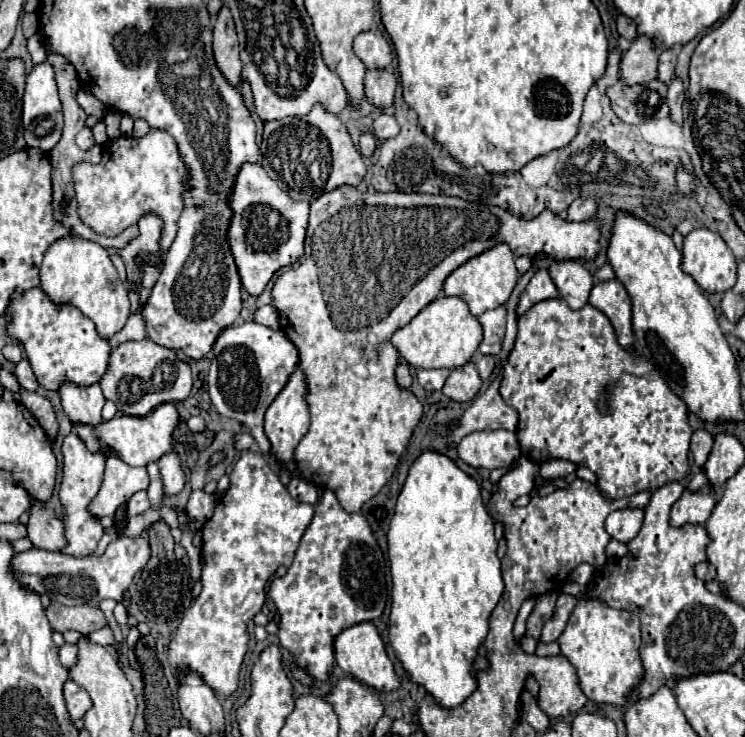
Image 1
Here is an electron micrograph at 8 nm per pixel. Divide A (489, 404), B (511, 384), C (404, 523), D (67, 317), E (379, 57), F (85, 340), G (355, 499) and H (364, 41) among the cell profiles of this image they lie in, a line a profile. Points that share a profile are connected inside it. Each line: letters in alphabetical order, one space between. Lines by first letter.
A
B
C
D F
E H
G

